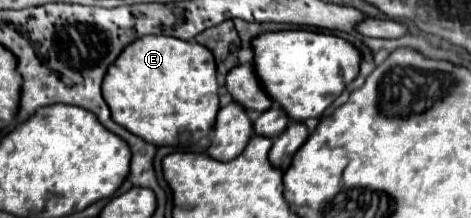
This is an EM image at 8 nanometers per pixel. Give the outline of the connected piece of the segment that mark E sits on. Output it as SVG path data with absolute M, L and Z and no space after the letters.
M143 36L141 40L127 44L117 60L107 68L101 92L107 106L111 108L111 118L135 136L141 136L145 142L155 146L167 144L187 148L209 136L219 110L217 88L215 60L205 46L173 36Z

